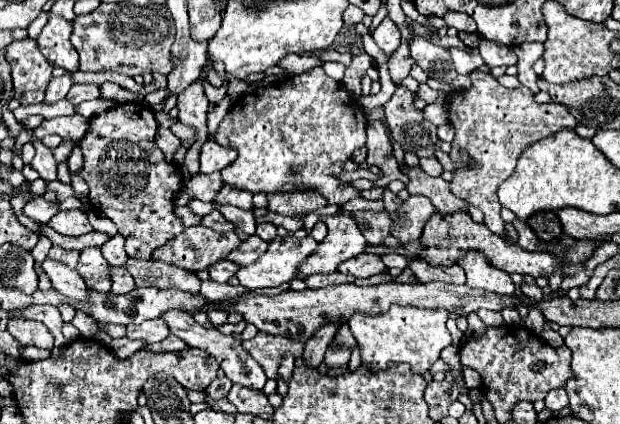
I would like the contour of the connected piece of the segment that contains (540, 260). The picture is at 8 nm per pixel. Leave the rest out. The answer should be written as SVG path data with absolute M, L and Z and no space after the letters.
M435 212L431 216L431 220L427 220L425 228L423 228L423 236L421 242L425 246L425 250L421 252L421 258L427 262L433 262L435 266L451 266L453 262L459 260L459 256L463 256L463 252L475 248L479 252L483 252L491 264L497 264L497 268L505 270L507 274L529 274L533 278L539 276L551 276L557 264L557 256L555 254L547 254L547 252L527 252L523 248L519 248L517 244L503 240L499 236L495 236L489 228L485 228L485 224L477 224L471 220L471 216L467 212L453 212L453 214L439 214Z

